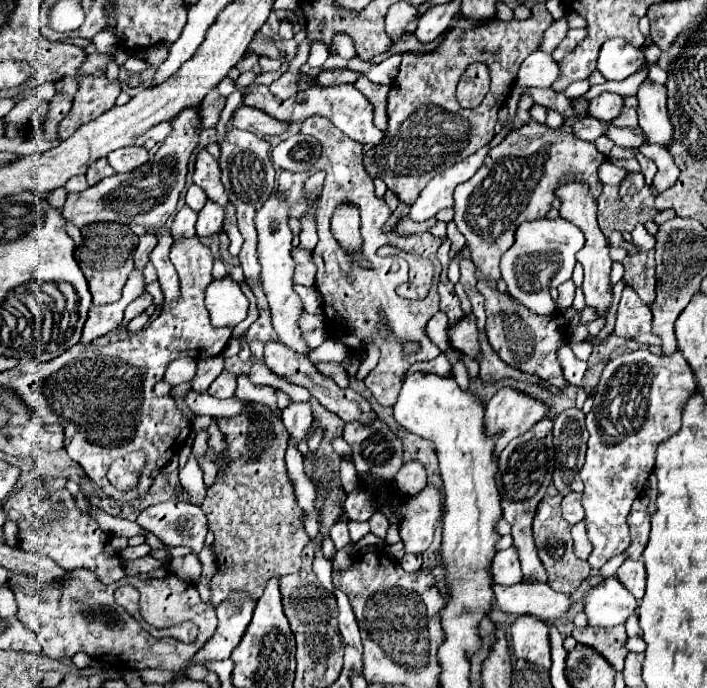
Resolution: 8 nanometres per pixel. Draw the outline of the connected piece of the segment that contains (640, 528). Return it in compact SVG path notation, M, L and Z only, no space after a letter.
M640 496L634 506L632 512L628 516L628 526L630 526L630 534L632 534L632 544L626 548L626 556L638 560L642 556L642 550L646 548L648 542L648 532L650 532L650 512L648 512L648 496Z

